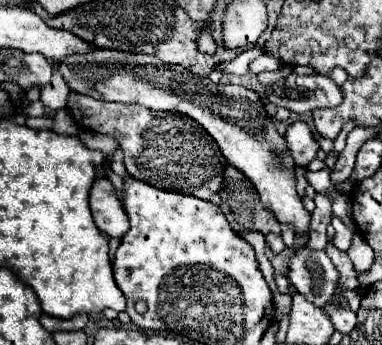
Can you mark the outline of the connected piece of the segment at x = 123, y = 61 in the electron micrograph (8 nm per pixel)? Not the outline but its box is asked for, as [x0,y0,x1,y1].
[60,49,310,233]

